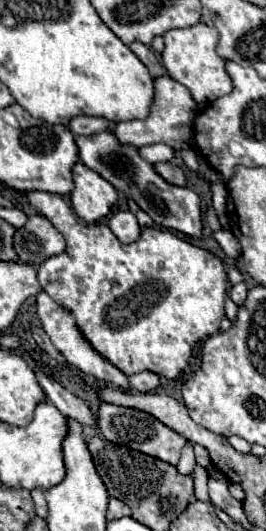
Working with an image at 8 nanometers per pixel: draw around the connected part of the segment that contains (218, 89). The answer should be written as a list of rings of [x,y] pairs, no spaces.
[[[197,23],[187,29],[171,29],[163,35],[165,39],[165,51],[161,55],[163,67],[167,69],[167,75],[189,89],[191,97],[197,105],[207,105],[227,93],[231,93],[233,85],[229,75],[225,73],[225,59],[221,59],[215,53],[217,47],[217,31],[205,23]]]

